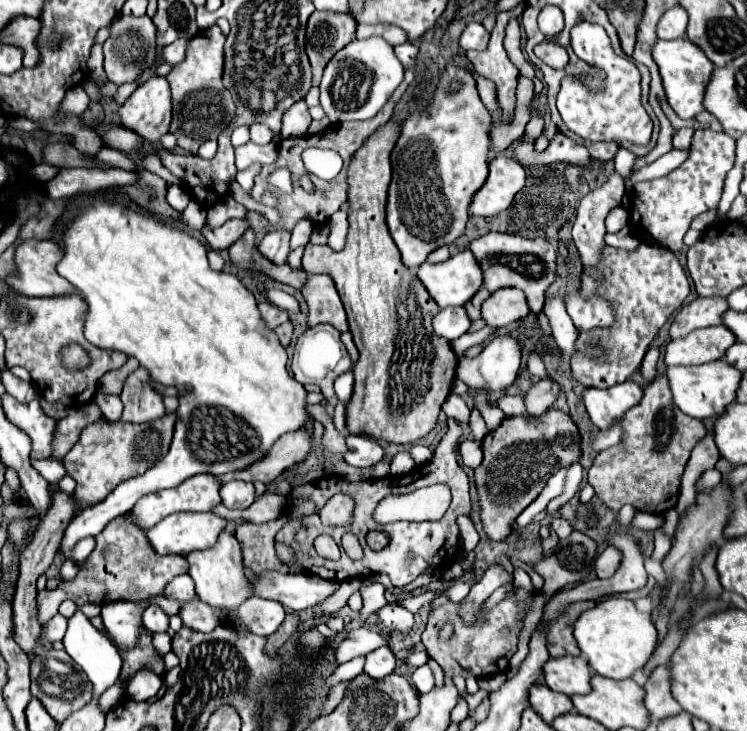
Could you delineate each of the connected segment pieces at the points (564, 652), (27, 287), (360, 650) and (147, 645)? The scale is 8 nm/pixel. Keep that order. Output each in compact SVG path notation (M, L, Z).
M594 600L580 601L576 604L572 604L562 616L558 616L556 620L552 620L546 628L546 634L548 634L548 652L552 658L562 658L562 656L578 656L580 654L580 648L574 640L574 634L572 634L572 628L574 628L574 622L576 618L592 608L596 602Z
M26 240L16 248L18 274L10 276L8 284L26 296L80 296L80 290L56 274L60 254L64 254L62 248L52 240Z
M362 626L358 630L348 632L346 640L340 642L340 646L336 648L336 662L344 664L344 662L348 662L348 660L352 660L356 656L368 654L368 652L380 648L380 646L386 646L386 644L388 644L388 640L382 634Z
M148 630L142 632L138 644L132 650L122 650L120 654L124 660L124 668L122 668L122 680L124 682L128 682L130 676L142 666L150 666L156 674L162 674L162 670L164 670L162 658L152 648L152 634Z

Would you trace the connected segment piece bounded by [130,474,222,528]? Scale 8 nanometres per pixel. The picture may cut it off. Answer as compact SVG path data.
M200 474L200 476L192 476L188 480L184 480L180 486L170 488L170 490L160 490L160 492L152 492L144 498L140 498L140 502L132 508L132 518L138 526L142 528L152 528L156 526L156 522L160 522L162 518L174 514L174 512L208 512L214 506L220 504L220 480L214 474Z

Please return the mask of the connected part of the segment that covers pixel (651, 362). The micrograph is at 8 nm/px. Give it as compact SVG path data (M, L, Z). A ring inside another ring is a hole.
M650 348L648 352L646 352L646 356L644 356L644 360L642 360L642 364L640 364L640 374L642 374L642 380L648 384L648 382L652 382L654 380L654 376L656 376L656 364L658 364L658 356L660 356L660 352L658 352L658 348Z

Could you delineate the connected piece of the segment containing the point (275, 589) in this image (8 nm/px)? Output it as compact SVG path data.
M264 572L252 582L254 594L260 598L276 600L292 610L306 610L332 596L340 582L328 582L316 574L280 574Z

